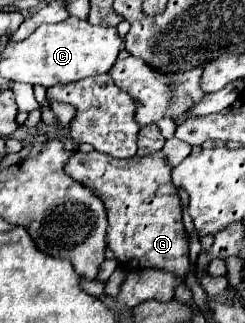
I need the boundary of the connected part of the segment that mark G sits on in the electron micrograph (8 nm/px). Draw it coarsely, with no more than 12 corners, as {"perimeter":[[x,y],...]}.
{"perimeter":[[76,152],[66,174],[108,210],[130,270],[190,272],[162,152]]}

